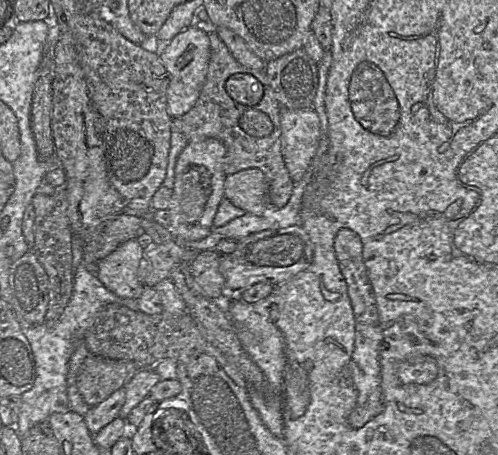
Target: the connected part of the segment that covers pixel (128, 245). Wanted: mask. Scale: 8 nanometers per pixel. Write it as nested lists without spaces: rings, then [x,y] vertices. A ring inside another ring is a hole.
[[[130,239],[99,260],[97,277],[120,298],[138,299],[144,289],[140,280],[144,241]]]

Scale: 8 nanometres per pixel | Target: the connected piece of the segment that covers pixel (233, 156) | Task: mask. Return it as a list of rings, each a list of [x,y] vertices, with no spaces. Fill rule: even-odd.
[[[216,32],[208,33],[210,59],[205,82],[193,107],[185,114],[171,120],[171,132],[181,133],[188,142],[199,142],[208,138],[220,140],[225,148],[223,170],[226,175],[248,168],[260,169],[269,185],[270,207],[283,207],[292,195],[294,182],[286,168],[282,154],[280,128],[281,106],[270,86],[264,86],[260,102],[248,106],[235,101],[225,88],[225,82],[232,74],[249,74],[232,56],[227,46]]]

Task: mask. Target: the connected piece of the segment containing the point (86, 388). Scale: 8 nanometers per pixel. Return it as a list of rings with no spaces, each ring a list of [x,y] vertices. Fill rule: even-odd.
[[[89,354],[78,371],[78,391],[88,406],[95,406],[125,387],[139,368],[132,361],[112,360]]]

